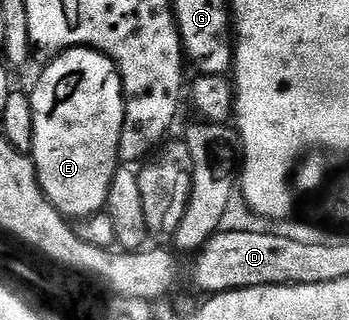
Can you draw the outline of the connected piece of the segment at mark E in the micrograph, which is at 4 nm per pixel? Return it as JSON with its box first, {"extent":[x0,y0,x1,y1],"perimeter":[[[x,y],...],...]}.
{"extent":[30,46,125,219],"perimeter":[[[77,46],[56,54],[30,90],[31,156],[45,197],[69,219],[102,212],[117,170],[125,122],[124,81],[105,53]]]}

